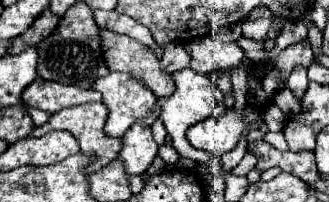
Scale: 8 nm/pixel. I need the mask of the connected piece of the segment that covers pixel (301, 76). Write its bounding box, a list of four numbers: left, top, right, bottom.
[287,66,309,98]

